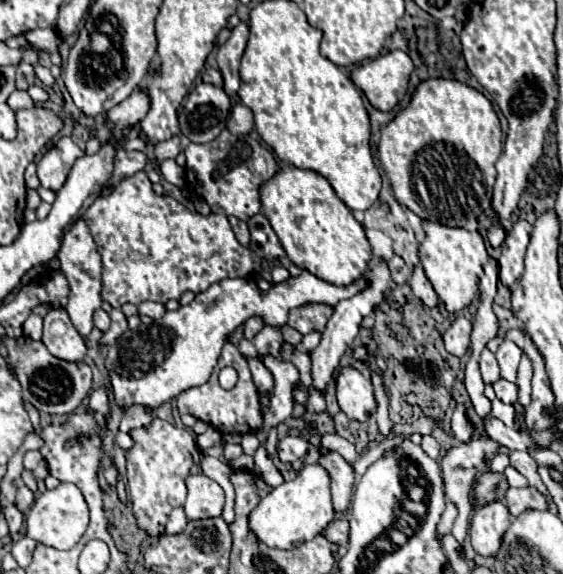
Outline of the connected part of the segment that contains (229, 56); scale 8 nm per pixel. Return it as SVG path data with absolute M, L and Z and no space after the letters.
M241 21L237 27L233 27L227 43L223 43L217 51L217 63L223 75L223 89L227 95L237 93L239 89L239 63L247 45L247 37L249 37L249 27L247 23Z

